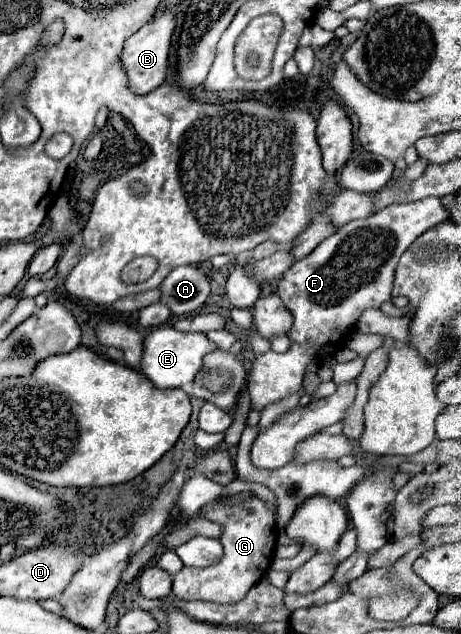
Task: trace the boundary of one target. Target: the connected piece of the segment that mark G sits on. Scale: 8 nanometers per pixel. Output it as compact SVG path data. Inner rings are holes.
M256 495L242 505L242 509L230 509L222 505L222 499L214 501L214 505L204 507L208 519L224 525L224 535L220 537L224 545L224 557L220 563L210 565L206 569L184 567L174 575L172 593L180 601L214 601L220 605L238 603L246 597L246 593L266 575L272 563L272 553L276 545L276 517L270 505L260 501ZM272 529L272 537L270 537Z

